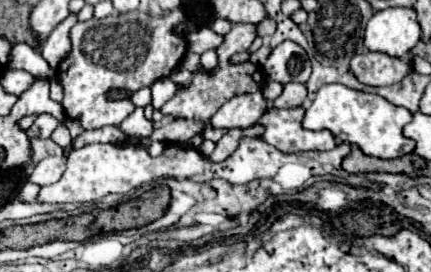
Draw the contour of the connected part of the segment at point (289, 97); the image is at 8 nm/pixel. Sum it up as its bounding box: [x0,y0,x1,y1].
[272,83,306,109]

